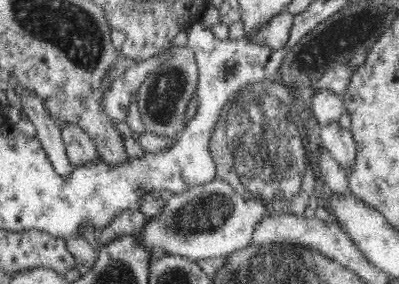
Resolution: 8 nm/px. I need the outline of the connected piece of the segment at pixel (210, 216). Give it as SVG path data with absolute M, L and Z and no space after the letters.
M218 179L204 186L174 194L168 199L163 213L150 222L144 221L137 237L143 247L163 248L166 256L182 256L189 260L228 256L248 248L260 221L270 217L265 204L256 199L245 199L226 181Z

